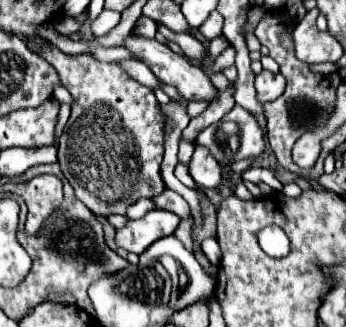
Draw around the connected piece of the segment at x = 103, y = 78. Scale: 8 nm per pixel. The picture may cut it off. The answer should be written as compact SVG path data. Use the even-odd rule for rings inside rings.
M40 44L38 54L56 68L74 98L72 114L58 140L58 162L76 198L92 214L108 216L124 214L140 198L158 196L164 190L160 176L164 116L154 92L122 72L116 62L104 64L90 54L68 56L52 44Z

